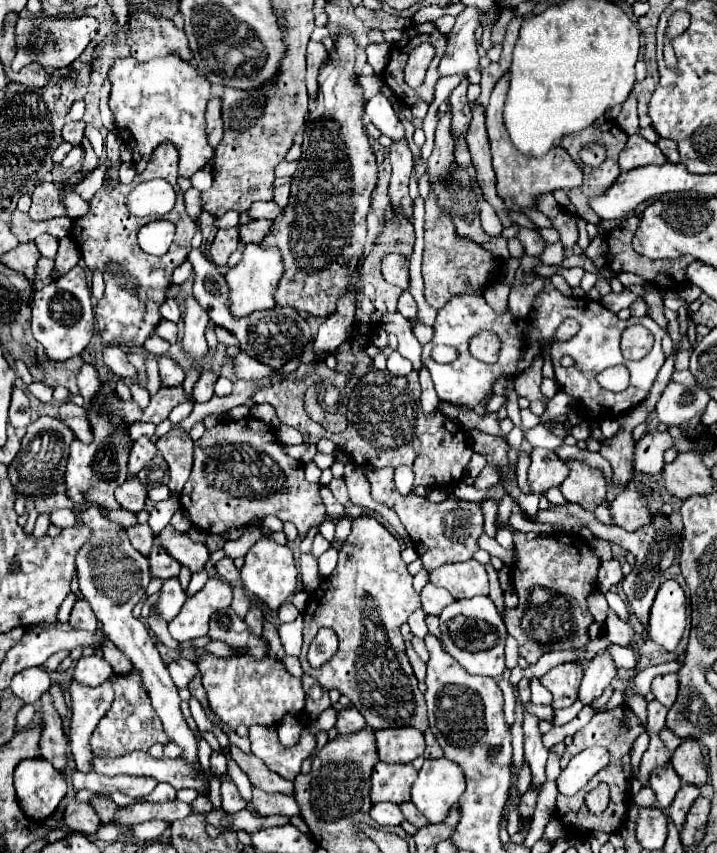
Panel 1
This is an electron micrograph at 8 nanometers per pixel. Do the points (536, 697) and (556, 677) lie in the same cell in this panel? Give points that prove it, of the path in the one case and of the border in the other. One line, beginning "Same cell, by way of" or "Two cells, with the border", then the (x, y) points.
Two cells, with the border (539, 678), (539, 682), (541, 682), (541, 684), (552, 694), (552, 706)

